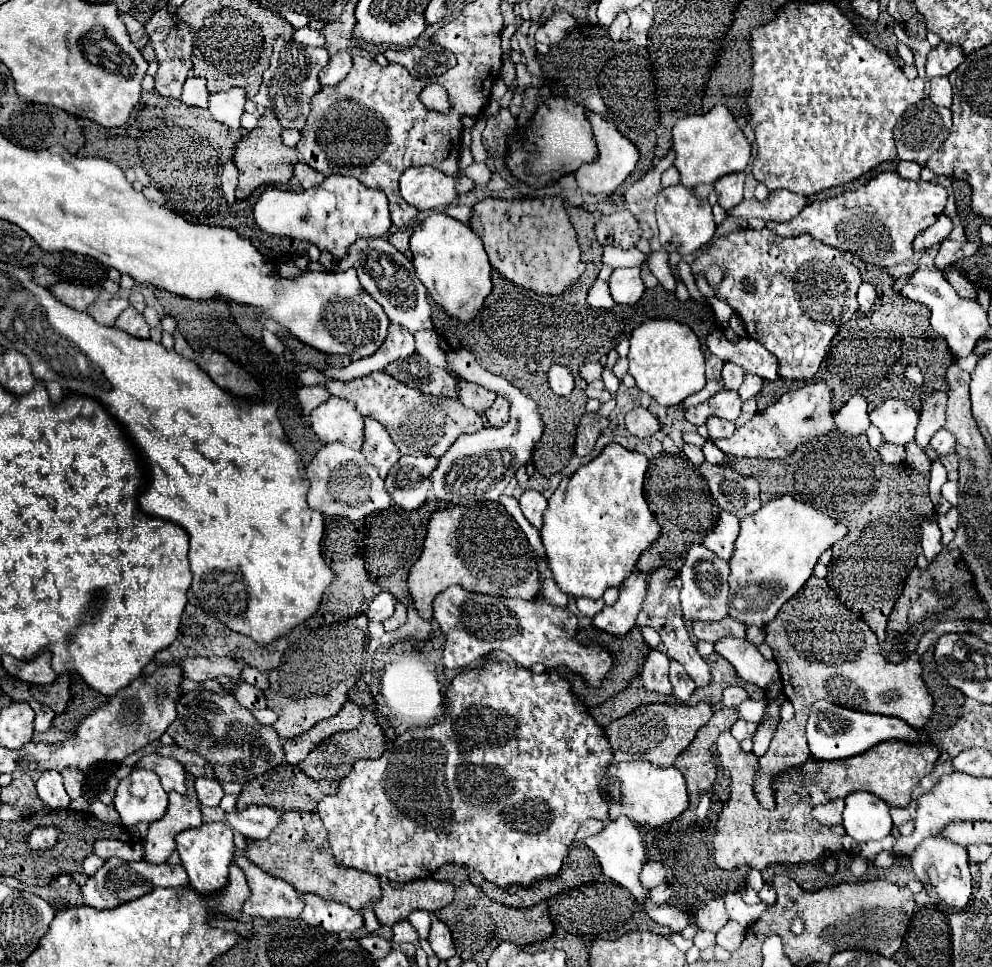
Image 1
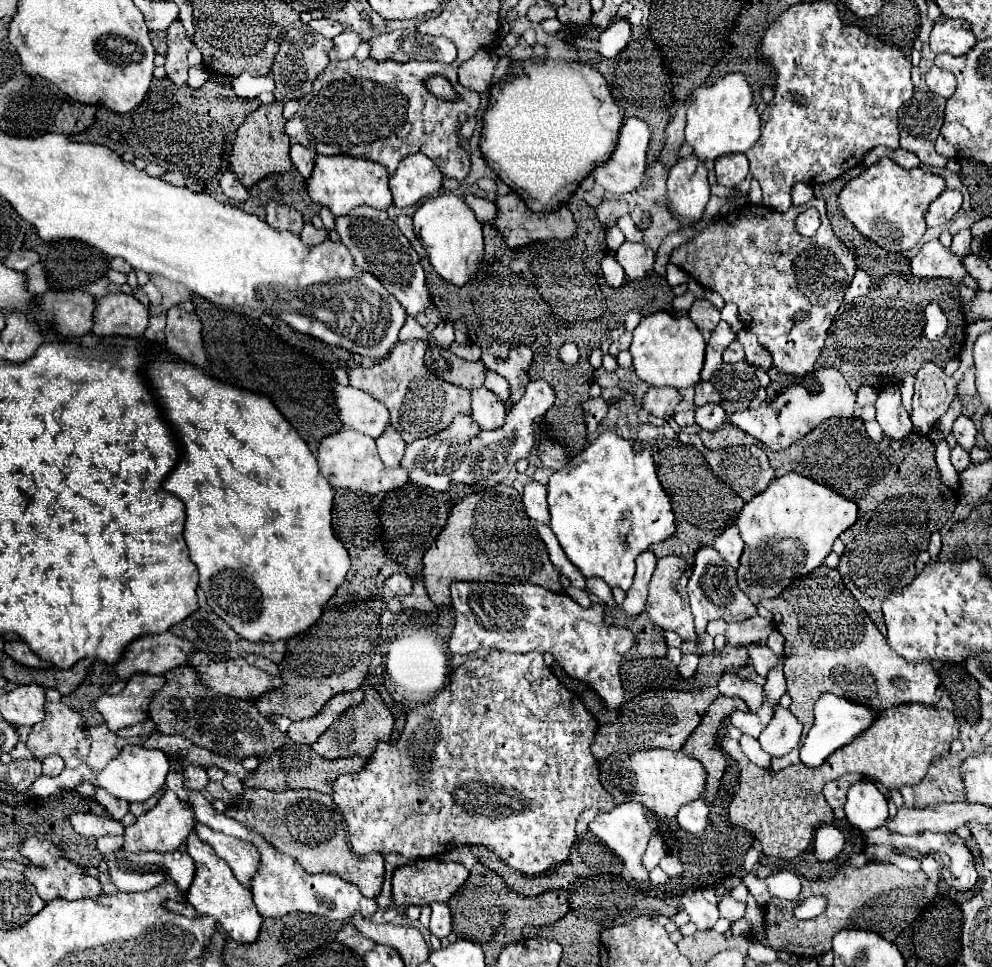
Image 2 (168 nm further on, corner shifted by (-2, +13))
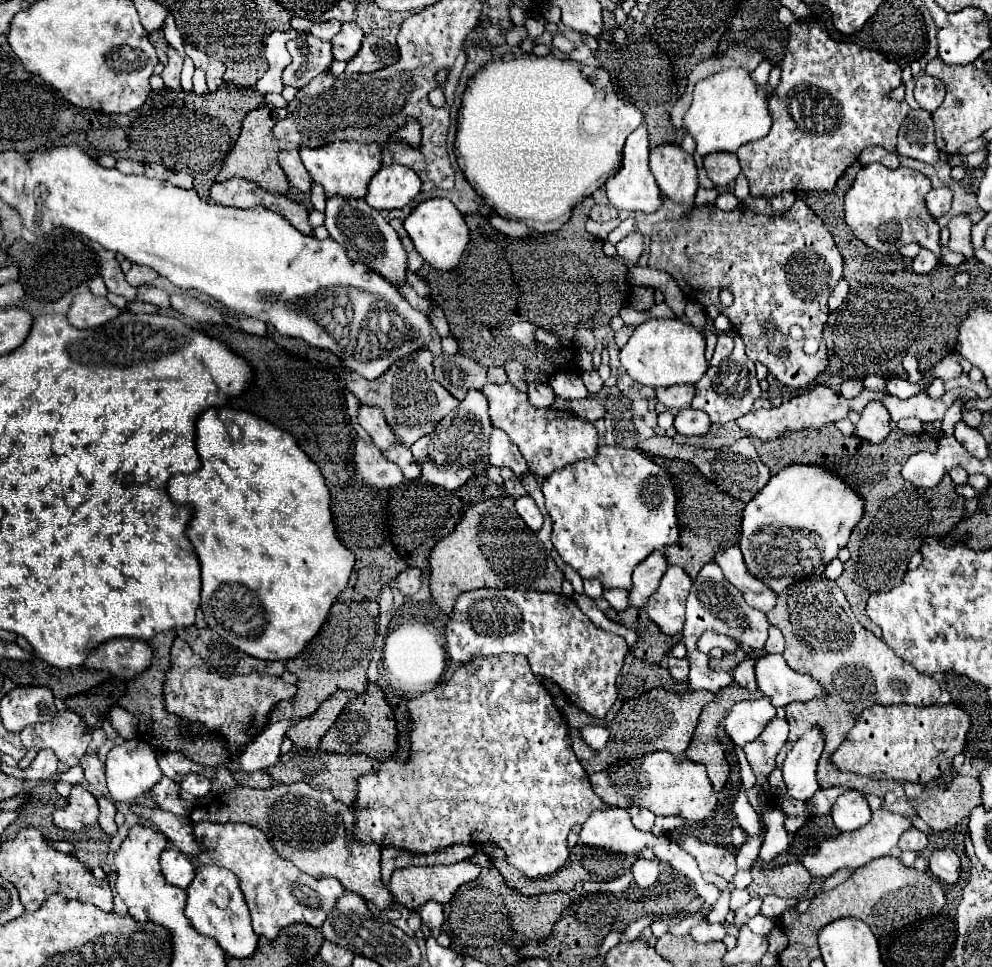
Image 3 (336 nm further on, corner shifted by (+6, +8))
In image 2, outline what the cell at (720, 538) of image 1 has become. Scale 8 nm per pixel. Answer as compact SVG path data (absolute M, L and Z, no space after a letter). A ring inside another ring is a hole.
M736 523L730 529L724 529L724 533L720 537L716 537L714 545L712 545L734 567L738 569L740 565L740 555L744 551L744 541L736 529Z

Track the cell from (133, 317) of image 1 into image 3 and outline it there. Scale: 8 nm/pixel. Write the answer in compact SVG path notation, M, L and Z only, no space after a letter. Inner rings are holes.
M84 292L74 298L68 310L68 320L74 328L98 328L116 318L118 312L122 310L110 304L106 298L94 296L92 292Z

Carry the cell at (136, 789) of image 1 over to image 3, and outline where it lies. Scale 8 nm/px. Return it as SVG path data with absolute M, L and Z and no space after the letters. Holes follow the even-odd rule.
M140 738L126 740L120 746L114 746L106 756L106 780L108 780L108 792L110 798L116 802L132 802L138 796L148 794L156 782L160 782L162 770L156 762L156 750L148 746L146 742L140 742Z

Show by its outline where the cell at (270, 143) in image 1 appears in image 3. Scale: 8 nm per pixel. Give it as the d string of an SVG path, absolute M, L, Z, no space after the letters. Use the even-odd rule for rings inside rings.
M264 104L258 110L252 110L244 122L242 122L242 130L240 136L236 140L236 146L232 148L232 152L226 156L216 180L218 182L226 182L230 178L244 178L250 182L256 182L258 186L264 186L264 190L272 190L278 194L286 194L290 184L288 178L284 174L284 170L278 164L278 140L272 136L272 126L278 122L278 114L276 108Z

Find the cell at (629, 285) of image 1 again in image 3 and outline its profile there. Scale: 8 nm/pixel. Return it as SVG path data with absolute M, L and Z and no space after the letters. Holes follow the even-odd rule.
M634 232L634 234L628 234L626 238L622 238L618 244L616 244L616 256L618 258L624 258L632 264L638 264L640 256L642 256L642 234L640 232Z

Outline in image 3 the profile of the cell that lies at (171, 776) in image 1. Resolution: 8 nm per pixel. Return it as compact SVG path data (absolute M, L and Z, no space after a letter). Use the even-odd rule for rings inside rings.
M198 822L194 824L194 836L198 842L210 848L208 854L200 854L190 858L194 866L202 864L216 864L234 872L240 880L240 888L246 896L246 904L252 916L252 928L256 934L266 938L276 938L276 934L294 922L304 922L314 928L320 928L324 918L336 906L340 894L344 894L342 884L328 876L328 878L312 878L284 858L276 854L270 846L268 838L248 824L214 824L214 822Z

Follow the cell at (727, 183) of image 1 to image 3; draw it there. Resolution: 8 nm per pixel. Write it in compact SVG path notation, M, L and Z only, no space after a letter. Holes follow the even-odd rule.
M716 152L716 154L704 156L704 168L708 172L708 178L716 186L728 186L740 174L738 158L732 152Z

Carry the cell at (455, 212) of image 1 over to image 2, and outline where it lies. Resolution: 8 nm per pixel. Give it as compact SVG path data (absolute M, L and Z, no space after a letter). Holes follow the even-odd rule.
M466 195L464 199L466 199L466 203L470 205L470 209L474 211L476 219L480 223L482 221L492 221L494 217L498 217L498 209L496 209L496 203L494 201L480 199L480 197L474 197L474 195Z

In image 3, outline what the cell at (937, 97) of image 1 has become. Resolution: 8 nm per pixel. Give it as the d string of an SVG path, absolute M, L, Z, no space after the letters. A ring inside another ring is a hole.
M922 74L920 78L916 78L914 98L918 100L920 108L934 112L940 106L940 102L944 100L944 94L946 94L946 88L944 88L942 80L932 78L928 74Z

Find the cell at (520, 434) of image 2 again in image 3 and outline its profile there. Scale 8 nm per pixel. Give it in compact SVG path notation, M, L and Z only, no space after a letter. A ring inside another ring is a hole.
M530 384L528 386L528 400L534 408L548 408L554 402L556 394L548 384Z

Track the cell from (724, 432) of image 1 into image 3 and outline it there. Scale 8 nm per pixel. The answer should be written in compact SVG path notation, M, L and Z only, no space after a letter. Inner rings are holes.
M686 408L686 410L680 410L678 416L674 418L674 428L686 436L702 436L710 428L710 418L702 410Z

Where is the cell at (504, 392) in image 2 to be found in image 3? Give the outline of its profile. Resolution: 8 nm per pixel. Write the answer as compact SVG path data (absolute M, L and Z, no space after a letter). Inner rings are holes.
M488 384L482 388L482 394L488 400L488 410L490 410L490 420L494 426L502 428L510 440L520 448L528 468L532 474L540 478L548 478L554 470L564 468L566 464L592 458L596 454L596 428L576 416L576 414L564 414L556 412L552 408L538 410L528 404L528 396L520 390L516 390L512 384Z

